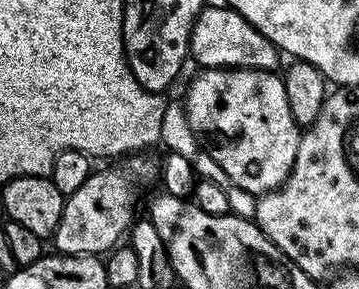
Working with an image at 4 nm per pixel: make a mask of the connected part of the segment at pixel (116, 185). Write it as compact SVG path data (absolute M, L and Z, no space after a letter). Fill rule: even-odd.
M109 168L106 172L90 171L87 182L67 197L59 226L53 231L51 243L62 256L96 256L108 253L122 243L121 235L128 233L135 223L133 211L137 196L129 180L121 172Z

